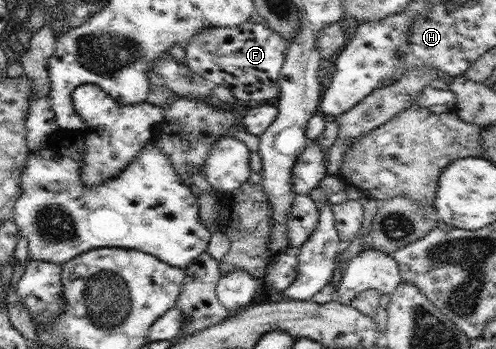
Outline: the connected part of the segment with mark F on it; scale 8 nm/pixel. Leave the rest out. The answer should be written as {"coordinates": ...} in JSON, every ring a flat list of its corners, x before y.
{"coordinates":[[246,21,238,26,206,27,185,46,185,59,190,70,215,85,230,88,237,103,265,104,279,96,278,77,286,61,287,41,272,30,267,22]]}

